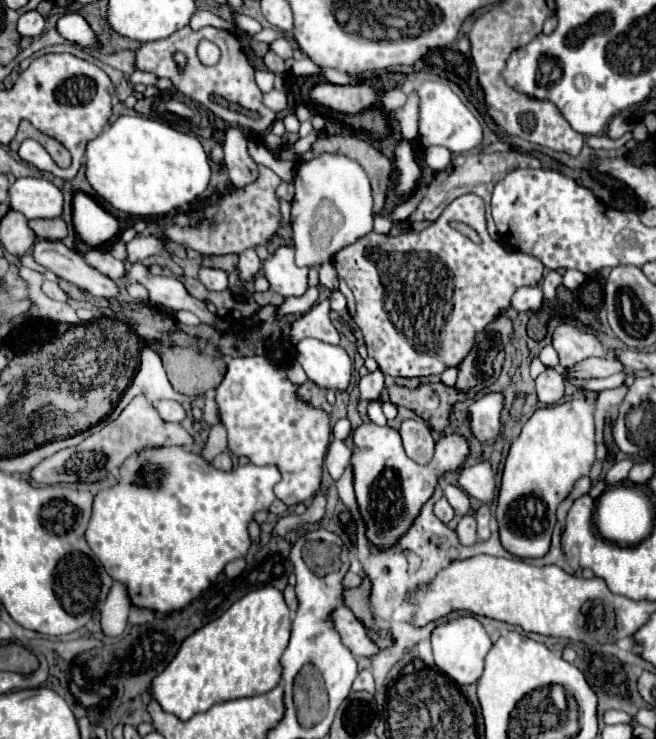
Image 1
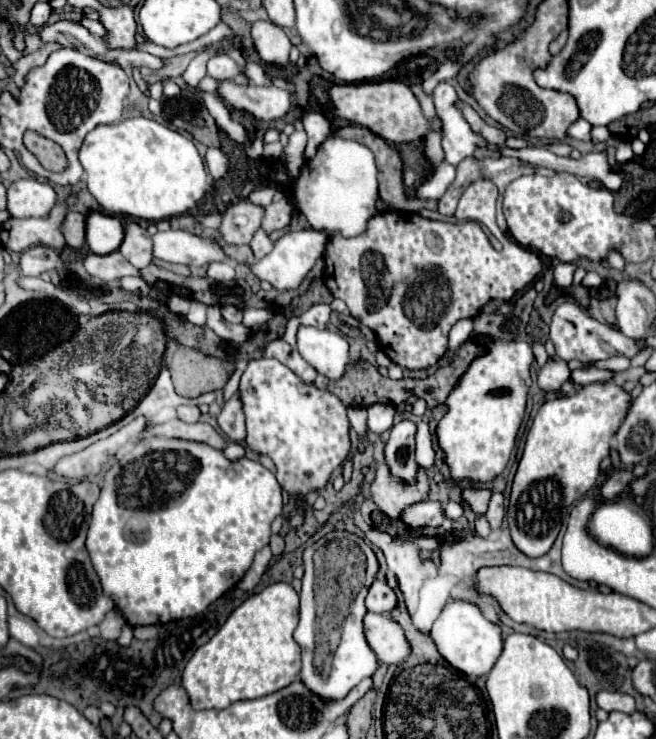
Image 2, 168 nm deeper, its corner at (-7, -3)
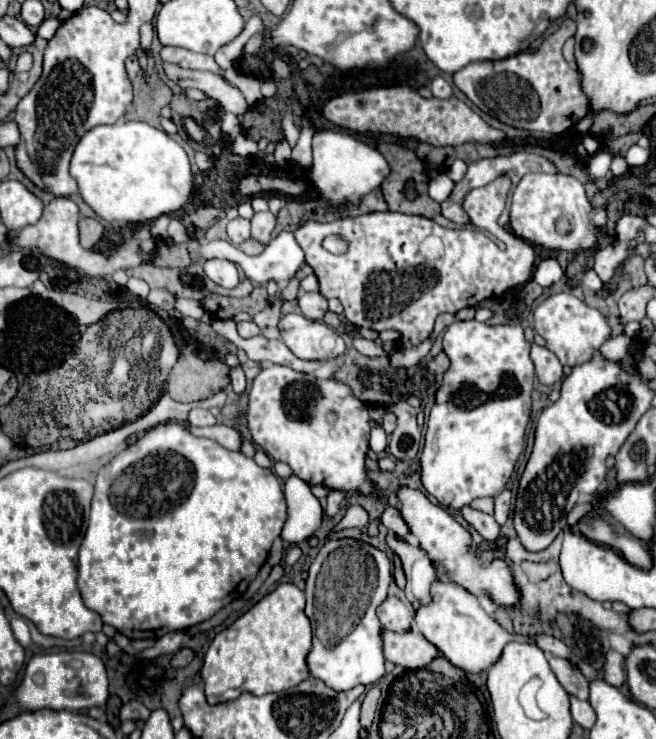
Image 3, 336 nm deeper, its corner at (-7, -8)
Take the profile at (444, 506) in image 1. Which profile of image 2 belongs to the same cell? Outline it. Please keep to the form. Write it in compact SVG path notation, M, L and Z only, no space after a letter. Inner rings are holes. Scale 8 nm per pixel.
M421 501L415 505L409 505L401 511L399 517L409 529L421 529L421 527L441 527L445 517L443 517L443 507L437 501Z

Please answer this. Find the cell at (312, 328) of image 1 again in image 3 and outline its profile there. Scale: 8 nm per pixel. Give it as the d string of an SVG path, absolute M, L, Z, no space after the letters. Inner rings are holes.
M301 292L297 296L299 308L303 312L303 316L307 316L309 320L323 320L323 314L327 312L327 300L319 294L319 292Z

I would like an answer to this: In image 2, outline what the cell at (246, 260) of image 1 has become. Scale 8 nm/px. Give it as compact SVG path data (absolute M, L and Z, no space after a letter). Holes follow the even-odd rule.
M257 229L257 233L251 239L251 249L253 249L255 257L261 259L263 255L267 255L271 251L271 247L273 247L273 241L269 239L269 235L263 229Z

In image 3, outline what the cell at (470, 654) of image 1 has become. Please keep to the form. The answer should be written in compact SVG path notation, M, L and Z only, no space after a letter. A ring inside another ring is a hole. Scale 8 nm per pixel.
M435 582L431 596L431 604L421 606L415 614L417 628L423 632L423 636L459 670L469 674L481 674L489 670L499 660L505 644L515 636L499 626L489 614L485 614L477 598L457 584Z

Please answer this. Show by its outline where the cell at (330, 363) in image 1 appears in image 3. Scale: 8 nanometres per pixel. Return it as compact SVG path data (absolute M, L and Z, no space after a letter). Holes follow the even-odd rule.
M287 314L279 320L279 332L287 348L301 360L333 360L345 352L343 338L323 322L307 320L301 314Z

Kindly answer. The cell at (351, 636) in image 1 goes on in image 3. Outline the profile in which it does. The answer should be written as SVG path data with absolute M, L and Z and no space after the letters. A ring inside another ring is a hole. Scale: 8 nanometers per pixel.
M383 630L381 632L381 640L383 640L383 654L385 660L399 664L403 668L409 670L417 670L427 666L435 656L439 656L441 652L427 642L427 638L417 632L417 630L407 630L403 634L393 632L393 630Z

